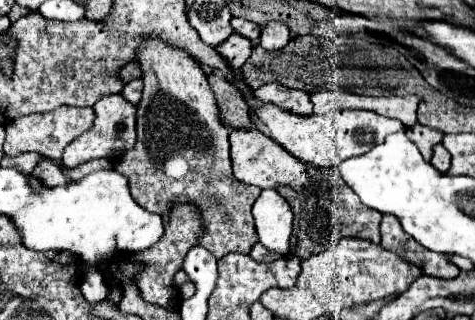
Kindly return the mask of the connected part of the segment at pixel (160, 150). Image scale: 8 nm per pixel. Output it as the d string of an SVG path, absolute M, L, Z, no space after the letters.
M145 37L133 61L139 65L143 81L143 97L137 105L137 143L131 151L113 163L113 167L129 179L131 197L143 209L159 215L167 215L173 203L195 203L205 221L205 235L199 241L201 247L211 251L217 259L227 253L249 253L251 247L259 241L251 207L261 189L239 183L233 177L229 157L229 129L223 127L217 117L215 97L199 63L191 59L187 51L165 43L161 37Z

